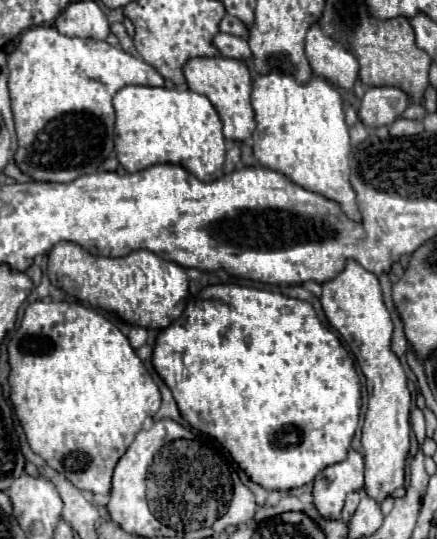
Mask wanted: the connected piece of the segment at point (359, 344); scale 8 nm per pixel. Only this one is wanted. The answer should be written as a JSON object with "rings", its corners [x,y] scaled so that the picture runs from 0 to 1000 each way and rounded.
{"rings":[[[796,482],[792,497],[751,523],[737,523],[732,564],[755,605],[810,653],[842,720],[842,764],[828,790],[828,842],[838,853],[833,913],[865,935],[924,902],[924,868],[938,835],[938,724],[915,664],[897,653],[902,601],[879,564],[865,516],[819,486]]]}

